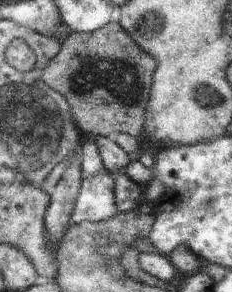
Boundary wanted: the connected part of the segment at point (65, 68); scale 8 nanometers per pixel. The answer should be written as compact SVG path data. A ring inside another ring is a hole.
M118 18L90 33L70 32L67 39L60 42L60 51L46 64L42 79L48 87L64 96L80 132L83 135L90 133L92 136L107 137L128 133L140 140L144 135L145 111L150 100L153 73L157 66L156 58L138 47Z

